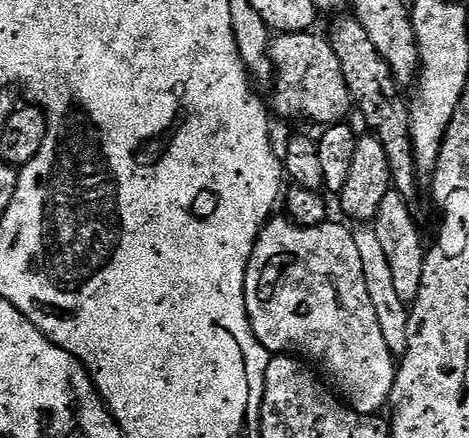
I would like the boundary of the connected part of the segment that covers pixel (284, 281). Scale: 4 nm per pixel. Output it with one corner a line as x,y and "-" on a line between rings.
280,215
268,220
259,233
259,238
255,241
255,246
251,252
251,258
247,264
247,274
245,275
245,307
251,320
251,330
259,342
267,348
271,355
294,355
308,362
316,361
327,373
335,376
334,388
338,396
342,398
351,408
364,415
375,415
379,408
386,406
391,399
393,383
395,382
395,371
397,368
396,358
392,357
389,347
385,347
385,339
381,335
381,323
377,323
377,311
373,311
373,299
369,299
369,291
365,283
365,273
361,267
361,255
357,255
357,243
354,232
343,225
328,223
317,227
301,227
286,216

